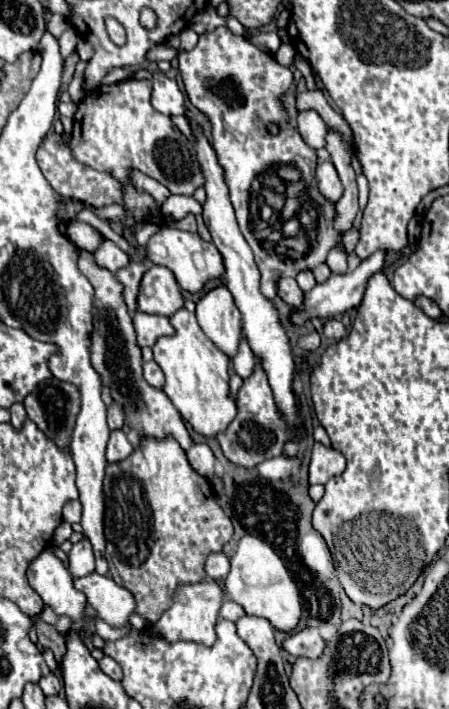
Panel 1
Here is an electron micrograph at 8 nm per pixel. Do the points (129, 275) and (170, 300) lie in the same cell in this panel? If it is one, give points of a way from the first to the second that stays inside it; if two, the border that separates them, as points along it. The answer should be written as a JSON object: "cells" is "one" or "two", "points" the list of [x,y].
{"cells":"two","points":[[137,311],[136,298],[138,295],[138,290],[140,287],[142,276],[146,273],[148,265]]}

